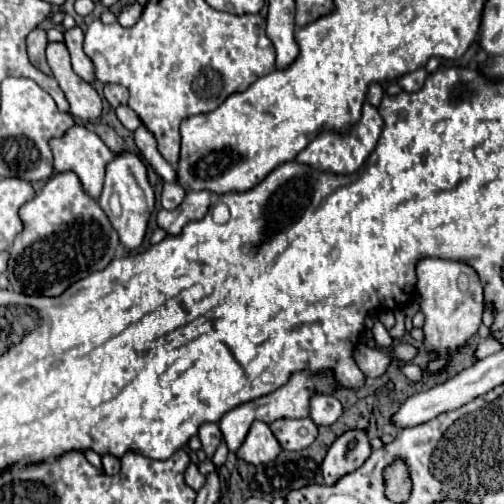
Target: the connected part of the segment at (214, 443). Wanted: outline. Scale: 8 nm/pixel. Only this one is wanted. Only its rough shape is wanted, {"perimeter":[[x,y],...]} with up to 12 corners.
{"perimeter":[[202,424],[202,450],[212,458],[222,436],[218,424]]}

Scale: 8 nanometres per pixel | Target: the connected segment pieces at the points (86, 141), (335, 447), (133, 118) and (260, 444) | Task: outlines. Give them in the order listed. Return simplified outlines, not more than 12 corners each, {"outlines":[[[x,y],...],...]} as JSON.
{"outlines":[[[84,126],[52,140],[54,170],[98,200],[114,154]],[[360,430],[342,434],[322,462],[324,484],[332,486],[372,454]],[[118,106],[116,116],[126,130],[140,126],[138,114],[128,106]],[[254,422],[236,456],[272,462],[282,448],[266,422]]]}

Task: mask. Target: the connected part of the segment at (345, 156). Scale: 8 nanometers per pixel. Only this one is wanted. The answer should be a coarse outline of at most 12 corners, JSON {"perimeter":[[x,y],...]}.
{"perimeter":[[370,104],[348,134],[324,132],[298,156],[320,172],[352,174],[376,148],[382,118]]}

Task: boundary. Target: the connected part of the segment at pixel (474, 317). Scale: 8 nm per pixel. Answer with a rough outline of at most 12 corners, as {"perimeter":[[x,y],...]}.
{"perimeter":[[422,258],[416,300],[426,342],[446,366],[480,326],[476,270],[458,260]]}

